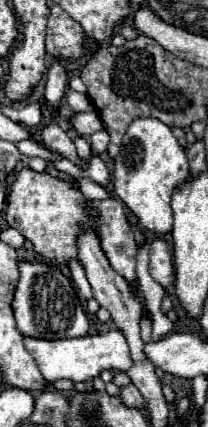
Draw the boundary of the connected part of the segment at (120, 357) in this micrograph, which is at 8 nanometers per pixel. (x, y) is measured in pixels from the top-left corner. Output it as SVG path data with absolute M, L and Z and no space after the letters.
M109 330L105 334L81 336L81 338L69 338L69 340L25 338L25 344L31 350L31 356L35 358L37 366L47 382L55 382L61 378L67 378L71 382L85 382L85 380L99 376L103 370L127 372L131 368L129 346L127 346L127 340L121 330Z

